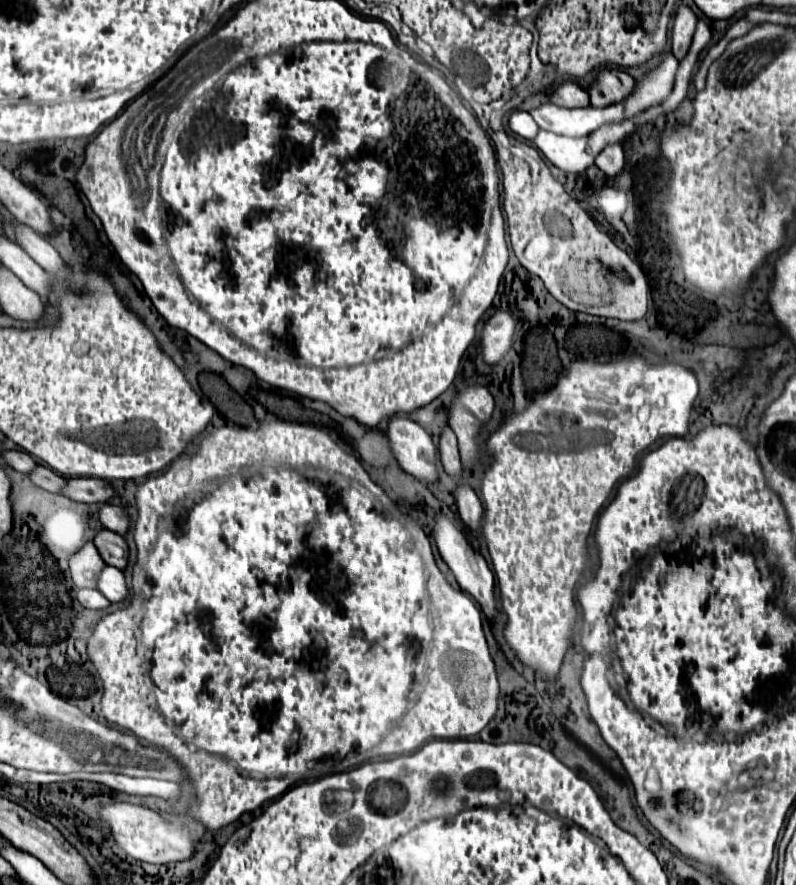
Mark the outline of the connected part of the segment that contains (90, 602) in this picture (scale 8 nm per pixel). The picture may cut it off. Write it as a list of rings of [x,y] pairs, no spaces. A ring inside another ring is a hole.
[[[78,588],[76,598],[78,598],[78,602],[80,602],[84,608],[104,610],[104,608],[110,606],[110,602],[108,602],[96,588]]]

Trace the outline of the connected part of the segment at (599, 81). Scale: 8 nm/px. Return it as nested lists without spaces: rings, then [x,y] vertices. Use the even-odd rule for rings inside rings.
[[[606,66],[600,68],[596,80],[588,88],[588,94],[594,106],[608,106],[610,102],[618,102],[618,98],[626,98],[632,88],[634,78],[628,72],[618,70],[614,66]]]

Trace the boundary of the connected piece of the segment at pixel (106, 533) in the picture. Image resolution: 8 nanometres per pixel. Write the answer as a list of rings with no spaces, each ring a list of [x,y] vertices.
[[[100,530],[94,538],[94,544],[102,556],[102,560],[108,564],[108,566],[116,566],[120,570],[126,568],[126,558],[124,554],[128,556],[128,546],[126,546],[126,540],[122,536],[118,536],[116,532],[110,532],[110,530]]]

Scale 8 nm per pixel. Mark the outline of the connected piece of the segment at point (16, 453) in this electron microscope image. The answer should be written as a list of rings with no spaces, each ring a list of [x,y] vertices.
[[[6,450],[6,452],[2,452],[2,458],[16,472],[24,472],[24,474],[28,474],[36,466],[36,462],[32,460],[32,456],[26,454],[26,452],[20,452],[20,450]]]

